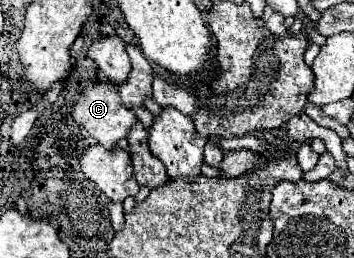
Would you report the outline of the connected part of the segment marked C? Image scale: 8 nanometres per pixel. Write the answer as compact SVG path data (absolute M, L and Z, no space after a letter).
M96 80L96 84L86 84L80 92L78 92L78 100L74 104L72 110L72 118L78 126L82 126L84 130L88 130L88 134L92 134L98 144L102 144L104 148L112 148L116 146L116 142L120 138L126 138L128 130L136 124L136 116L132 110L128 110L126 106L122 106L122 98L118 94L118 86L106 82L106 80Z

